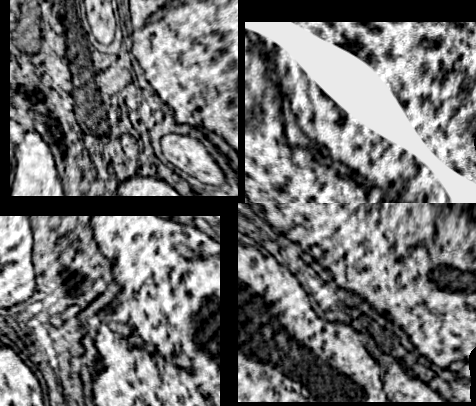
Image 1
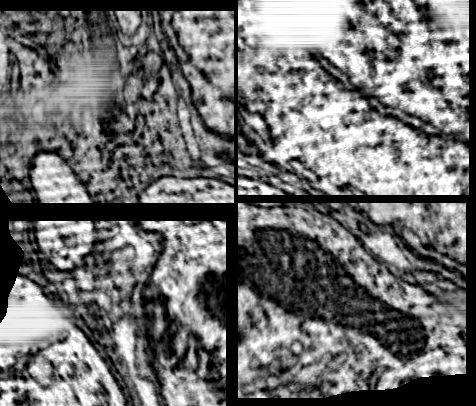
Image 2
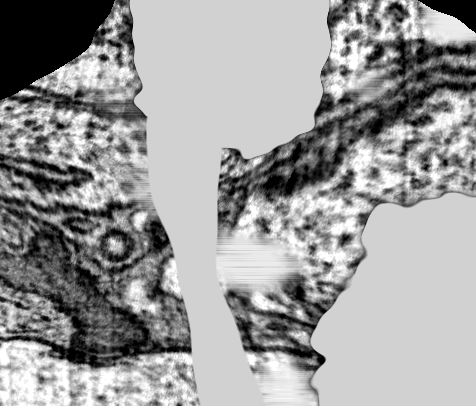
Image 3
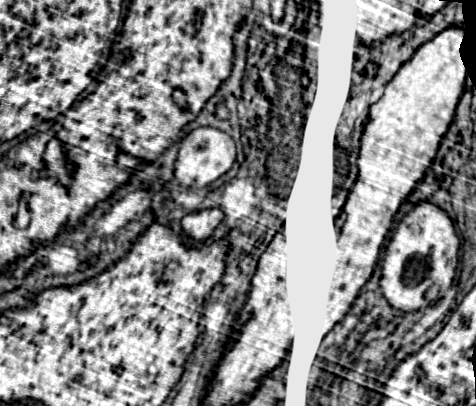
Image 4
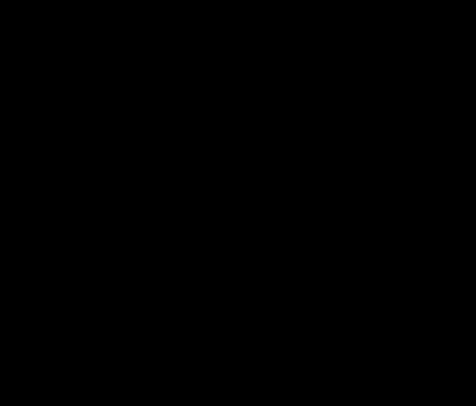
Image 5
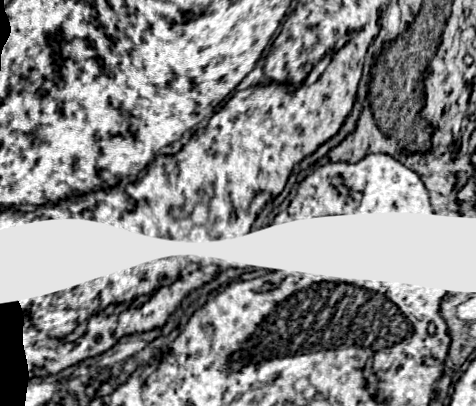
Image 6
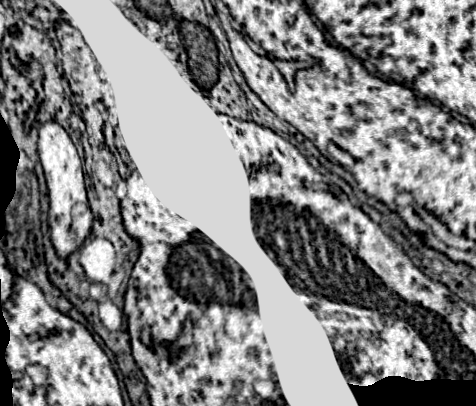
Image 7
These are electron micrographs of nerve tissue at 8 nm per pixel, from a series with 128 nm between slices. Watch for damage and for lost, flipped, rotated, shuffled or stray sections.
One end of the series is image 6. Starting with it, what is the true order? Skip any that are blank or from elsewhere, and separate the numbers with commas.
6, 7, 2, 1, 4, 3

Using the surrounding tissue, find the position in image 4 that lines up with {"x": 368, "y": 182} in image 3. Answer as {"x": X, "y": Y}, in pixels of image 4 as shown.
{"x": 49, "y": 301}

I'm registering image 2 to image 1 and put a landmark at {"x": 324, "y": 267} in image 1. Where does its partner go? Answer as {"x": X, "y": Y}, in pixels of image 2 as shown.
{"x": 373, "y": 210}

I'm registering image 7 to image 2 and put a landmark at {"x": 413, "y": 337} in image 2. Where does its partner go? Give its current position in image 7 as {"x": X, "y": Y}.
{"x": 439, "y": 327}

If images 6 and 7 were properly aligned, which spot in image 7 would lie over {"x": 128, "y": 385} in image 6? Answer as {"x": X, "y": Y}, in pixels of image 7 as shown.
{"x": 464, "y": 310}

